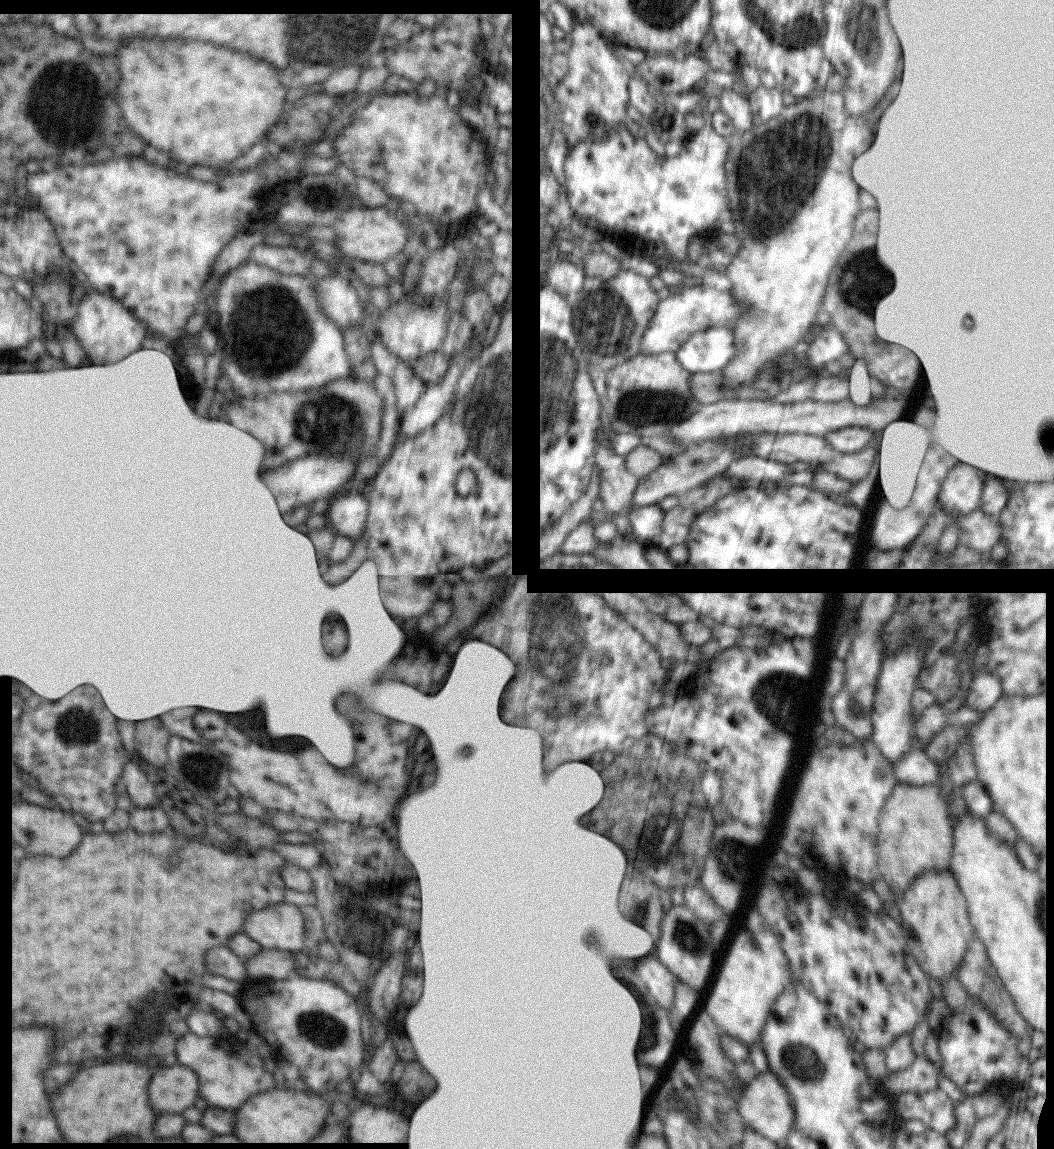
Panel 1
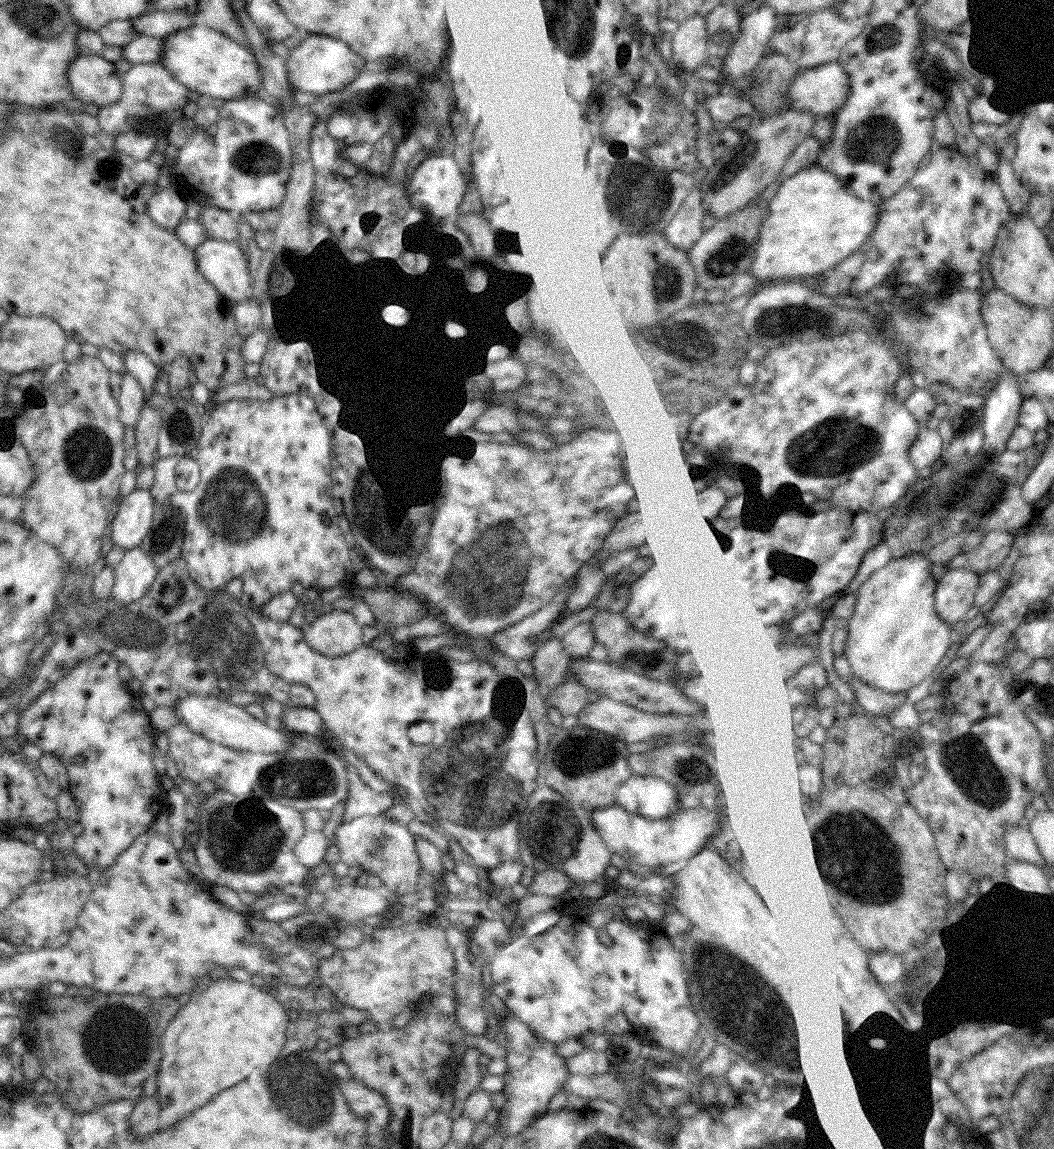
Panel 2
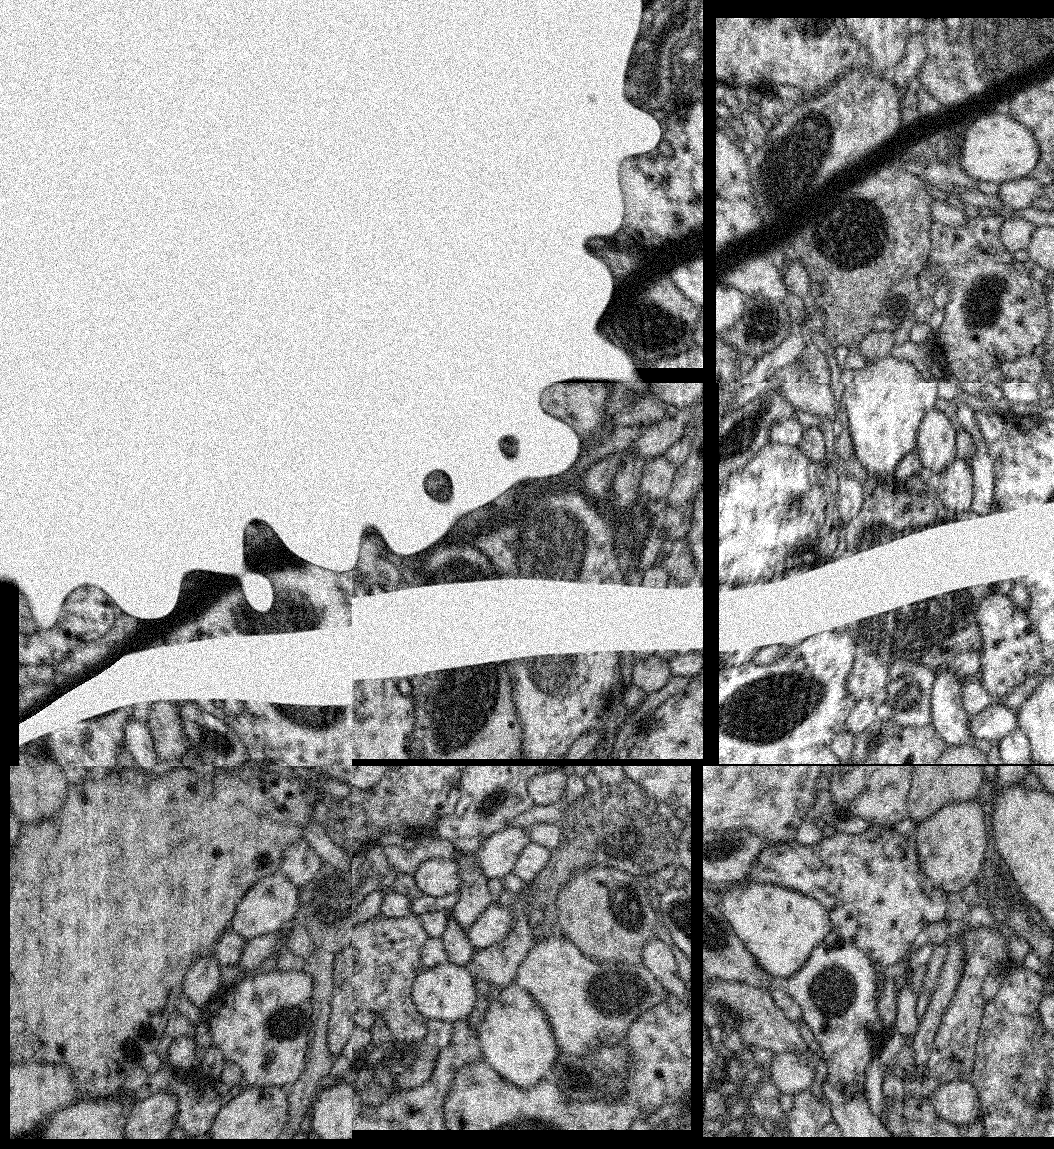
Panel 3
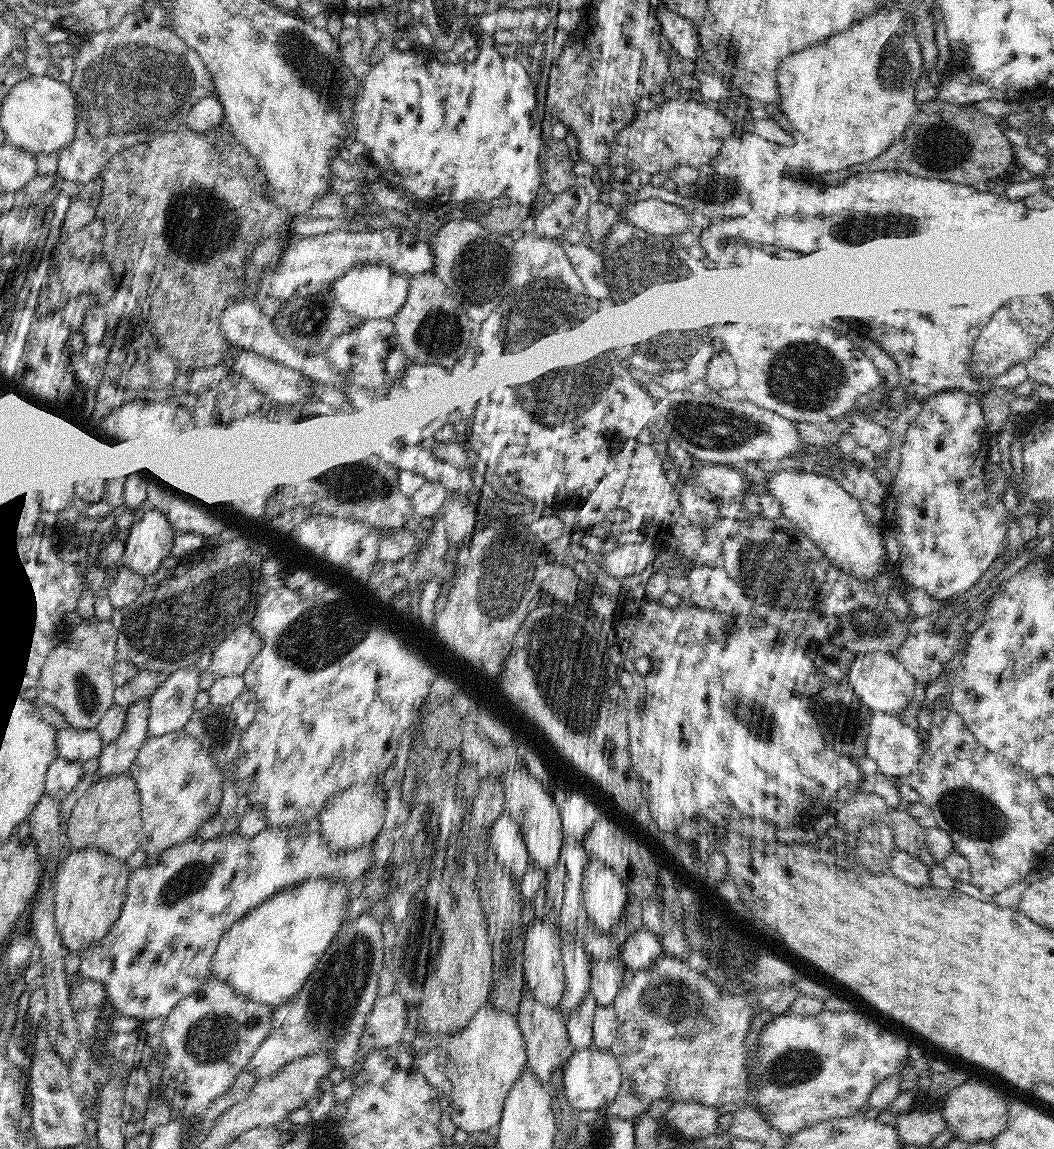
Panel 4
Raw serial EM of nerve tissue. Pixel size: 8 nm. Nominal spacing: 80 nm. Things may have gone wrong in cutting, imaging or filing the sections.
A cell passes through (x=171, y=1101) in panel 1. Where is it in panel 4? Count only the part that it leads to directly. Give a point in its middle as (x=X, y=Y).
(x=977, y=1115)

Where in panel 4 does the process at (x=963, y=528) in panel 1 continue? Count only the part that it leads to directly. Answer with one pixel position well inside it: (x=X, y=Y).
(x=124, y=590)

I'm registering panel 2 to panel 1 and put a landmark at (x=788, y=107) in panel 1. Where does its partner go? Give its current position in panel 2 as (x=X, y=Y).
(x=772, y=1076)

